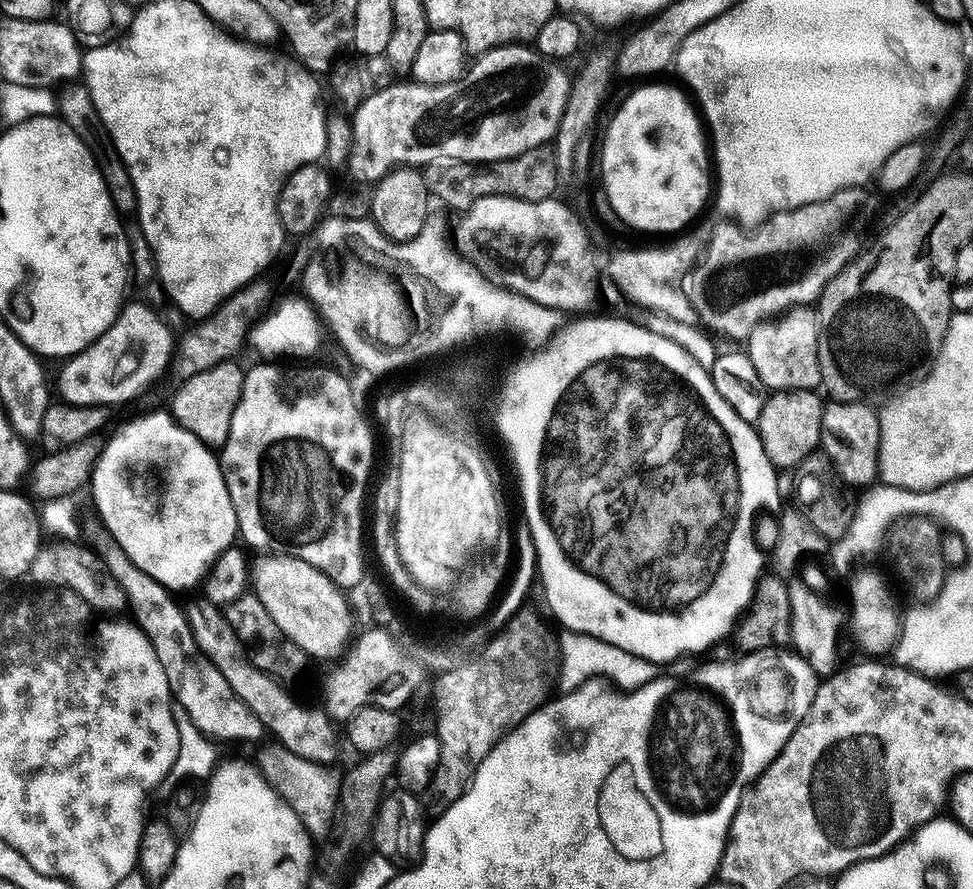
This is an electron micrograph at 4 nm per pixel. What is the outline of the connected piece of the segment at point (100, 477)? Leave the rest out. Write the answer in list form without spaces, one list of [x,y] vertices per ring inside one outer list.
[[[167,411],[148,412],[145,416],[136,416],[133,420],[128,420],[124,425],[119,425],[115,432],[120,436],[120,446],[102,446],[100,456],[96,459],[95,466],[92,467],[92,478],[90,489],[92,488],[92,500],[96,503],[96,512],[100,515],[100,520],[104,523],[104,528],[113,536],[111,543],[120,548],[130,558],[130,562],[142,572],[154,578],[163,588],[171,590],[173,593],[181,594],[187,588],[192,588],[201,583],[207,576],[212,564],[228,548],[233,547],[238,540],[238,529],[236,526],[236,511],[234,502],[230,502],[228,487],[224,481],[224,471],[220,468],[217,453],[203,444],[190,430],[186,430]]]

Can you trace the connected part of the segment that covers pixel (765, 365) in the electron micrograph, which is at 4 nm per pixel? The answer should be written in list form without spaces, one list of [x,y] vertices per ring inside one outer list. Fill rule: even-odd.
[[[798,306],[789,310],[778,319],[758,325],[746,341],[746,351],[750,362],[754,362],[754,370],[758,370],[758,378],[765,389],[775,392],[802,391],[819,389],[820,387],[820,352],[822,356],[822,337],[817,313],[808,306]]]

